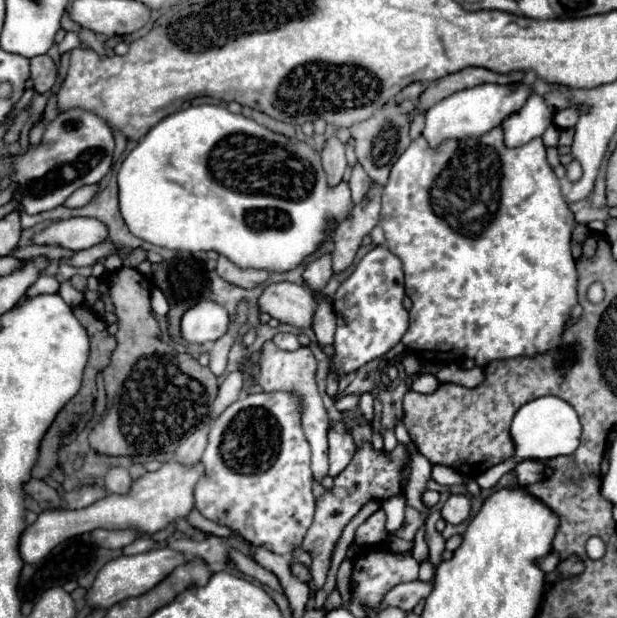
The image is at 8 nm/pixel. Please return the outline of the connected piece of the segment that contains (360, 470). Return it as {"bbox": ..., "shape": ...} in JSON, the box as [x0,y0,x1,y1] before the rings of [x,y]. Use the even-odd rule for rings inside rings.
{"bbox":[301,443,409,589],"shape":[[[363,443],[355,451],[351,463],[333,479],[333,487],[317,499],[313,523],[301,543],[301,547],[313,557],[311,575],[313,575],[313,583],[317,589],[323,589],[323,585],[325,585],[325,579],[327,579],[327,573],[331,567],[331,553],[333,553],[335,543],[337,543],[341,531],[345,529],[345,525],[359,513],[359,509],[365,503],[385,501],[393,495],[399,495],[403,467],[407,463],[407,457],[409,457],[409,453],[407,453],[405,445],[401,445],[401,443],[397,443],[397,447],[391,453],[377,451],[377,449],[373,449],[371,443]]]}

